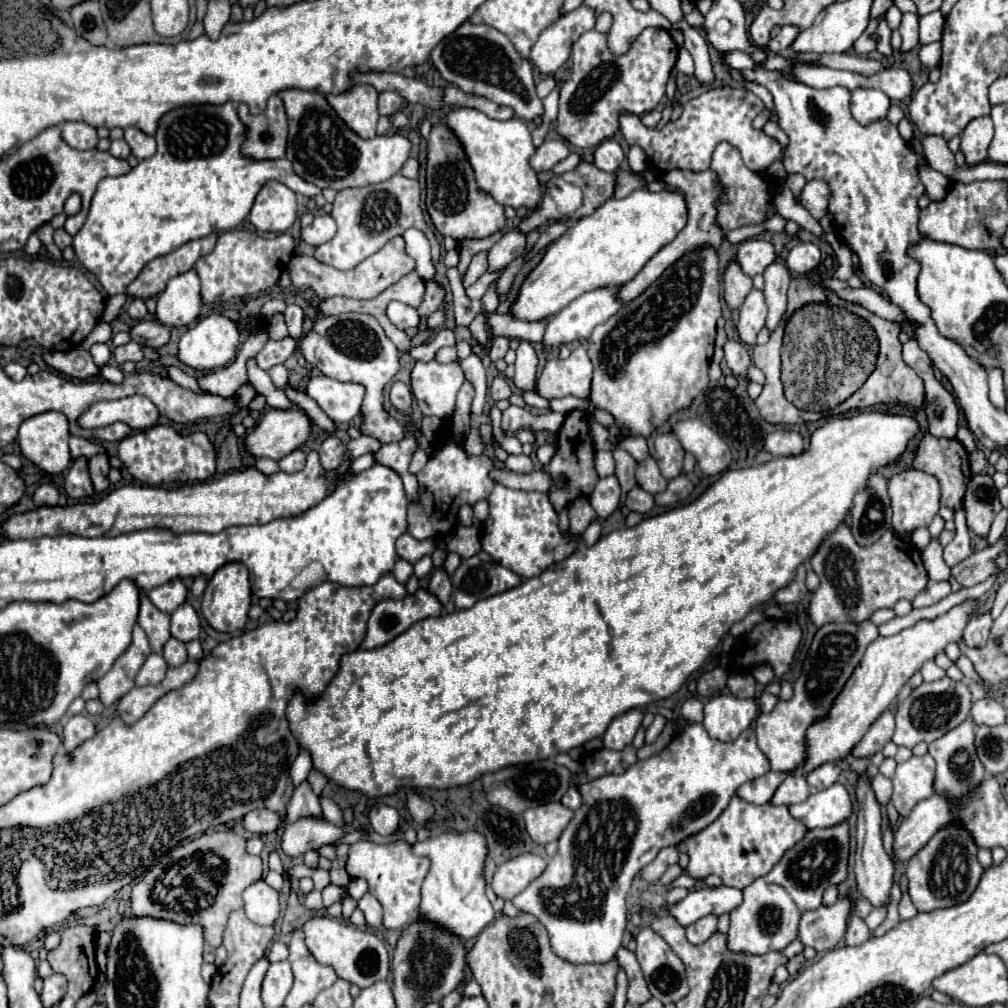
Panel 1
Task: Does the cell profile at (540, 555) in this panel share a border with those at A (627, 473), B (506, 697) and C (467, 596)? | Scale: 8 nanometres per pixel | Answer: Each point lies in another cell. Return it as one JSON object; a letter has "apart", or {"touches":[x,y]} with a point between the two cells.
{"A":"apart","B":{"touches":[538,575]},"C":{"touches":[502,564]}}

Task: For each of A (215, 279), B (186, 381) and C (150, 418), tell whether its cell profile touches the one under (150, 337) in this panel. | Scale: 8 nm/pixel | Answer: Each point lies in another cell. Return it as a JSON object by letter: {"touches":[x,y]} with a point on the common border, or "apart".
{"A":"apart","B":"apart","C":"apart"}

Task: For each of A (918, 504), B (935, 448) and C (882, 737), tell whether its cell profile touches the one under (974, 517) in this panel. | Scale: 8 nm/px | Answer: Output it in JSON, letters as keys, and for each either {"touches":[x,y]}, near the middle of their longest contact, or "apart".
{"A":"apart","B":{"touches":[965,490]},"C":"apart"}

